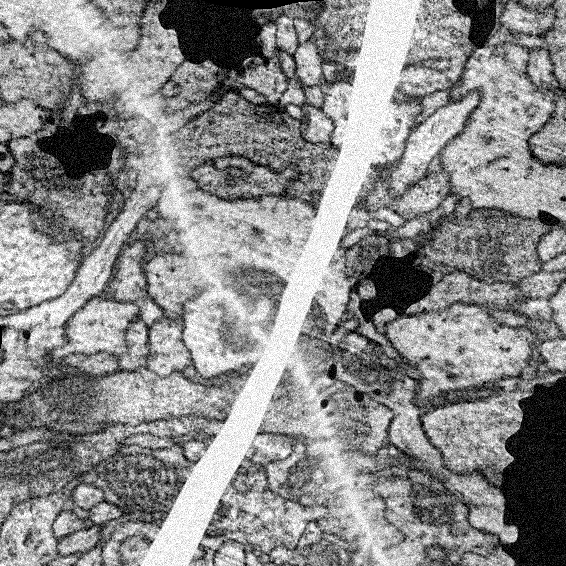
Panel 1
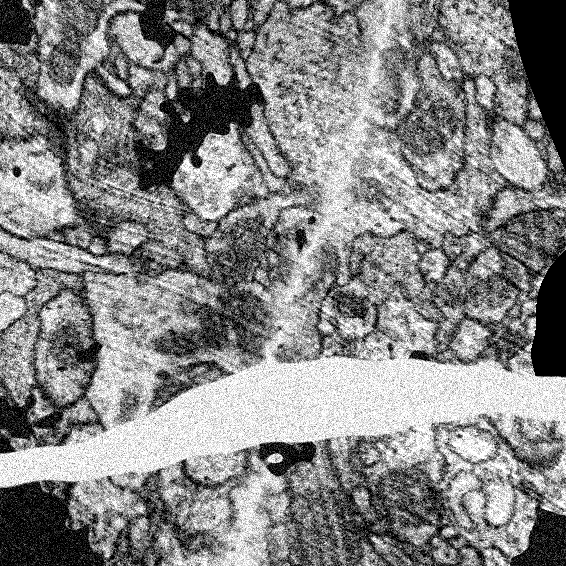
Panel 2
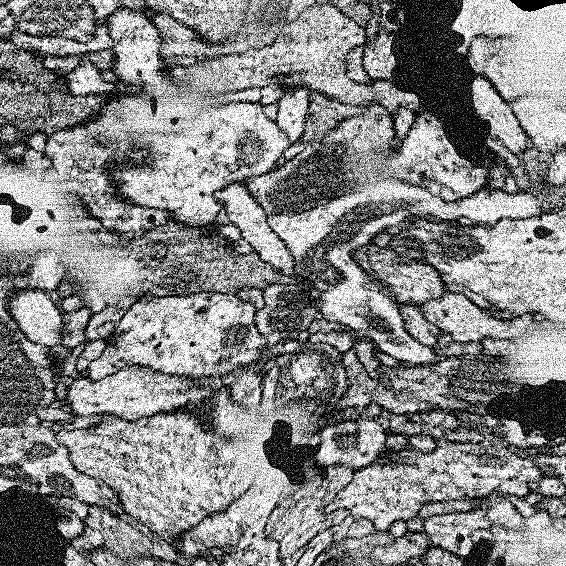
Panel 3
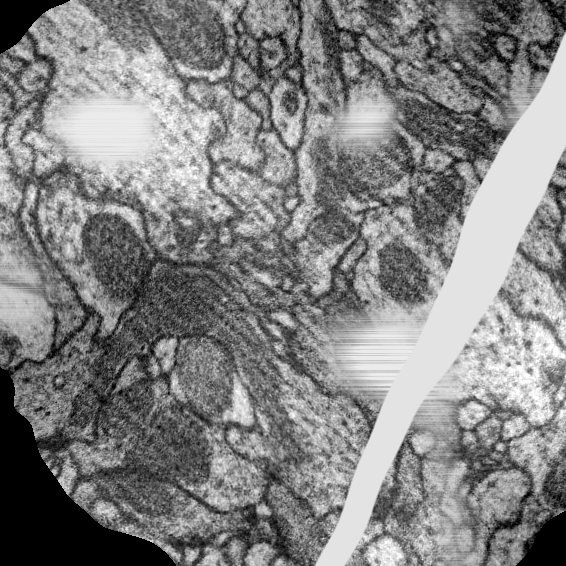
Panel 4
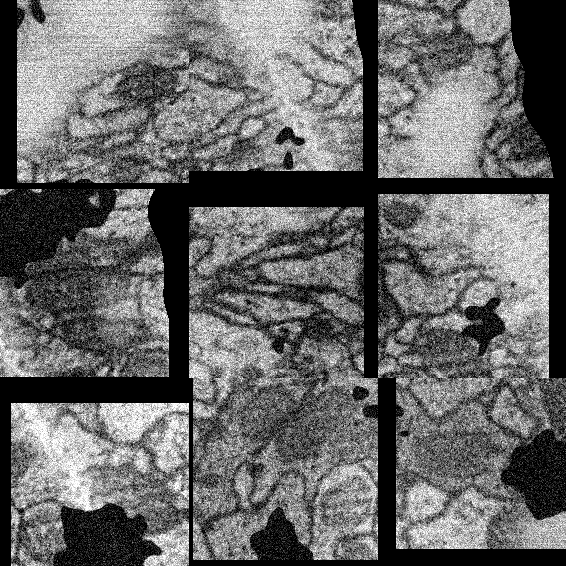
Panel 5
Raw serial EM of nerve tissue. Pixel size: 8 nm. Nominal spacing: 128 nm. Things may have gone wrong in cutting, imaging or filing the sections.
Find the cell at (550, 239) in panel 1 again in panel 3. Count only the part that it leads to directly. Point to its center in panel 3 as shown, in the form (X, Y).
(95, 299)

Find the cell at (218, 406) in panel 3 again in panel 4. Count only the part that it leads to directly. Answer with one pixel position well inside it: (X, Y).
(416, 147)

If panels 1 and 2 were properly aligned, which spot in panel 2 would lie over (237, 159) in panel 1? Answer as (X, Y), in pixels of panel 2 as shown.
(48, 359)

